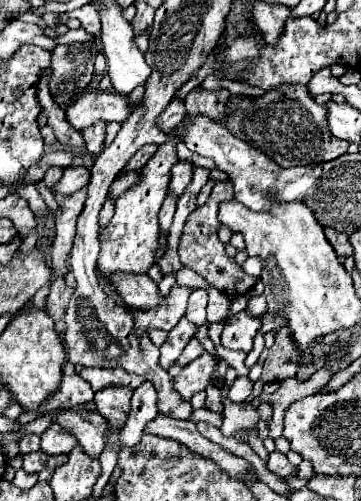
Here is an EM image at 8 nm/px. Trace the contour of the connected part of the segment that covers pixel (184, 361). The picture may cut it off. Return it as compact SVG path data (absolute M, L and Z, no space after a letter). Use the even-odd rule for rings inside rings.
M193 337L191 341L189 341L189 345L185 347L185 351L177 357L177 361L175 361L175 365L179 365L179 367L185 367L185 365L189 365L191 361L195 361L197 357L201 357L205 353L205 349L203 349L203 345Z

